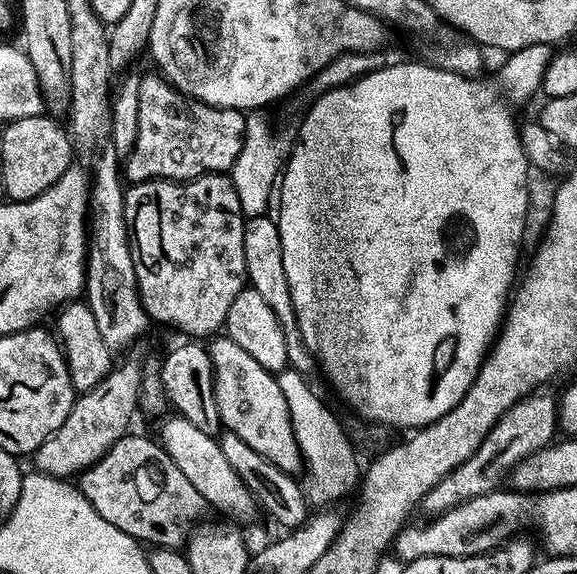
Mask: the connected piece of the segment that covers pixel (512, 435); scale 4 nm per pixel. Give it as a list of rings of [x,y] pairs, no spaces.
[[[531,393],[526,396],[525,399],[518,400],[518,403],[512,405],[504,417],[500,417],[500,421],[494,428],[488,432],[482,439],[482,443],[474,453],[466,461],[460,465],[456,465],[454,469],[443,479],[438,482],[437,485],[430,490],[430,492],[422,498],[420,507],[421,510],[426,510],[427,516],[433,517],[435,515],[443,515],[448,509],[452,509],[456,505],[460,505],[464,501],[472,501],[472,497],[480,497],[484,493],[495,490],[499,486],[498,483],[501,481],[502,477],[507,476],[514,470],[522,459],[533,454],[534,451],[538,451],[543,447],[548,447],[555,438],[554,427],[559,426],[558,421],[558,409],[556,406],[556,399],[550,395],[542,395],[543,393]]]

